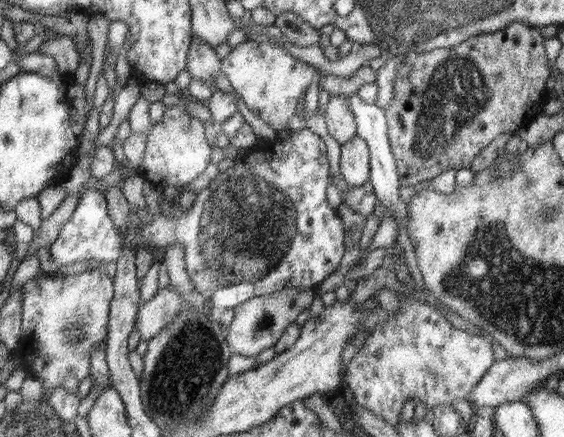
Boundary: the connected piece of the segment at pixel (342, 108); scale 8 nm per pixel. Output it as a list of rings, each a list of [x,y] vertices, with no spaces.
[[[330,94],[326,105],[326,123],[329,134],[341,145],[357,134],[356,118],[349,109],[346,96]]]

